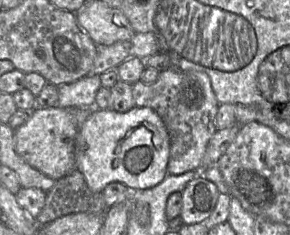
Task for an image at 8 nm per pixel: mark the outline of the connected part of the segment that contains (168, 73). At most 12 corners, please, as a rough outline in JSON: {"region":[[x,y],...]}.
{"region":[[170,67],[135,105],[170,141],[167,174],[199,169],[220,105],[209,76]]}

